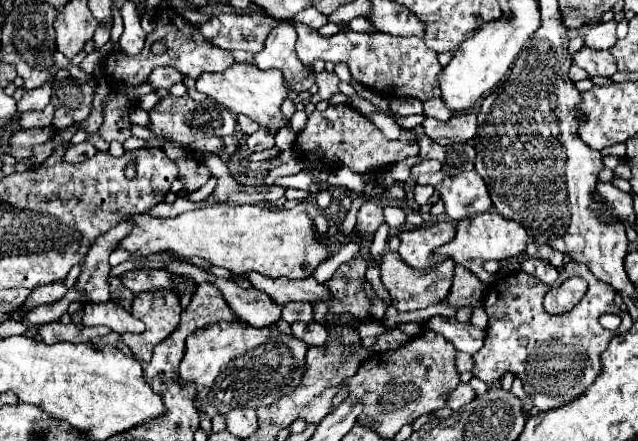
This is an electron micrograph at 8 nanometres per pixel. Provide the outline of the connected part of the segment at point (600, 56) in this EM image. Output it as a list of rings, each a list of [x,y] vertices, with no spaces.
[[[583,46],[575,56],[573,62],[587,70],[587,74],[593,76],[613,76],[617,72],[617,66],[613,62],[613,56],[605,50],[591,50]]]

